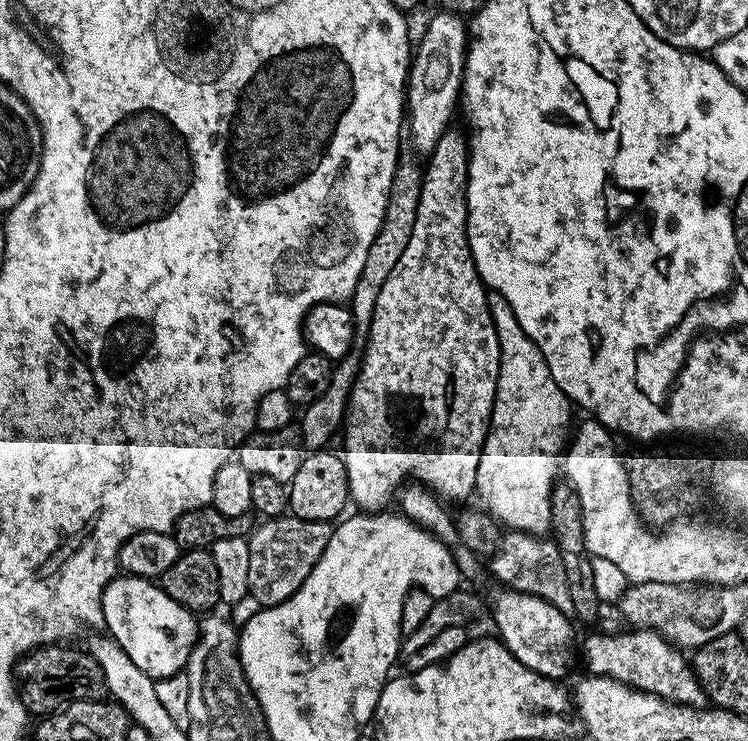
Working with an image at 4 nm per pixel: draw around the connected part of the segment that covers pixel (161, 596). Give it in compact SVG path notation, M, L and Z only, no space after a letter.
M127 574L117 575L116 579L110 581L103 598L104 606L104 628L107 635L111 636L116 644L142 670L153 680L170 678L175 672L184 672L188 666L188 659L192 648L196 644L198 635L198 620L193 613L182 607L170 594L166 594L159 583L144 580L140 576L129 576Z

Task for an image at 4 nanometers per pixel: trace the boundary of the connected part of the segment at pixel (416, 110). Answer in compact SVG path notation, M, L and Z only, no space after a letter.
M455 11L440 12L424 28L420 45L415 45L410 60L406 85L406 132L420 154L431 153L438 146L438 138L453 127L452 115L457 115L458 101L464 82L464 58L470 39L466 24Z

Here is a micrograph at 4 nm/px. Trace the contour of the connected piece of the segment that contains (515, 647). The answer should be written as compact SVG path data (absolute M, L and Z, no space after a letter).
M492 586L486 595L486 608L490 616L492 612L492 620L500 631L500 643L507 646L510 654L514 654L522 666L534 670L534 674L539 676L563 681L563 676L571 670L576 660L576 648L578 652L578 638L576 642L576 632L572 629L573 621L565 613L537 596L514 592L503 586Z

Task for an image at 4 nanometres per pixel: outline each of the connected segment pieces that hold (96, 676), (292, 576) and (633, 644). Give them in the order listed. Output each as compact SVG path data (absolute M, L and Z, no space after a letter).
M68 646L34 648L16 662L14 679L20 701L33 717L43 718L75 700L98 700L105 695L104 675L97 660L87 652Z
M291 514L268 518L263 523L261 528L259 525L247 537L250 546L250 586L248 591L261 606L269 608L275 604L286 602L299 590L302 582L306 582L306 578L310 578L310 570L314 570L314 566L318 566L318 562L330 542L333 525L326 520L303 520Z
M657 629L625 630L622 634L594 634L583 639L586 650L585 671L593 676L606 676L639 692L658 696L668 703L679 703L684 707L701 709L707 696L697 682L691 665L682 658L683 653L661 635Z

